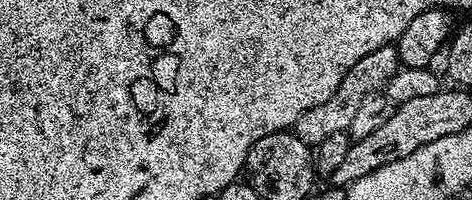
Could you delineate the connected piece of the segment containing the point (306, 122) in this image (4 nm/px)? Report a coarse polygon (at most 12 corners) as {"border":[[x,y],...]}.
{"border":[[396,46],[351,65],[323,105],[291,128],[316,148],[348,132],[363,99],[398,70]]}

